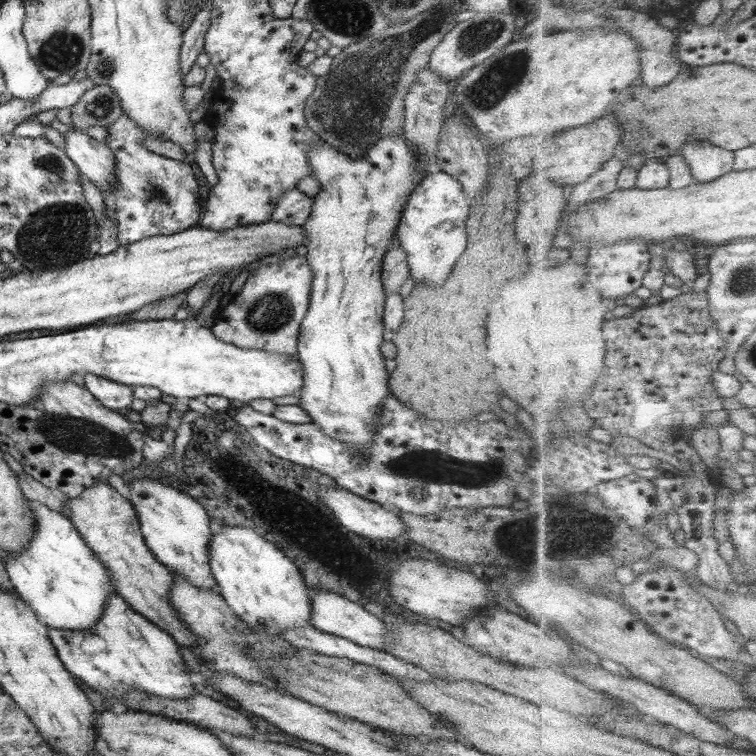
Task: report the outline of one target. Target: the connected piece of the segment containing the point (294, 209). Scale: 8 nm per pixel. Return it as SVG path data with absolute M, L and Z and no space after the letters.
M287 190L274 204L272 220L292 226L302 226L312 215L312 201L314 201L312 197L301 190Z

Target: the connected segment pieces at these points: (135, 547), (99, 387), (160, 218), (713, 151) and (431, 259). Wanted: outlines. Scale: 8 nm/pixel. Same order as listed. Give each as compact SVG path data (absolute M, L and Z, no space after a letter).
M96 481L80 493L80 497L68 497L63 515L71 520L84 542L90 546L90 550L94 550L94 556L100 558L100 562L106 566L116 593L126 599L134 611L165 630L177 645L190 647L198 641L177 618L176 610L170 604L170 589L174 585L173 573L158 562L144 542L140 522L128 499L120 495L108 481Z
M92 373L84 376L85 388L106 408L118 411L128 408L135 399L131 387L99 377Z
M124 112L106 131L108 137L103 143L114 150L114 170L118 181L101 194L106 216L118 224L118 244L124 246L149 236L170 236L194 226L194 222L202 216L204 200L200 199L200 186L192 167L184 161L152 153L148 147L140 145L144 138L155 136L141 130Z
M694 139L682 153L692 165L697 182L717 181L735 171L737 153L712 141Z
M438 171L428 173L411 192L396 227L396 238L406 252L409 275L416 282L442 284L466 250L466 219L470 200L456 178Z

